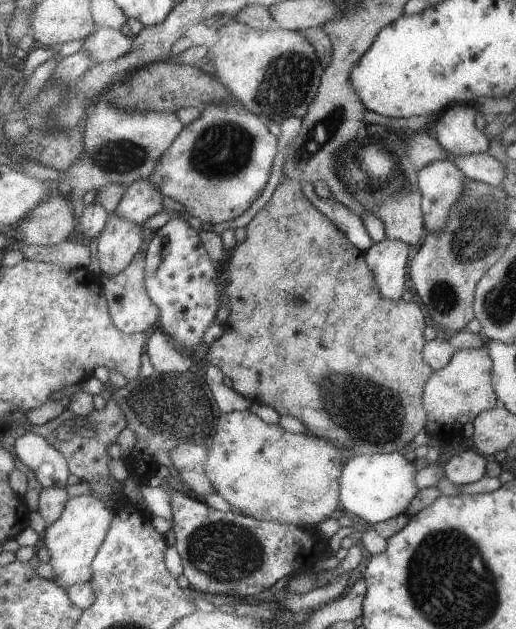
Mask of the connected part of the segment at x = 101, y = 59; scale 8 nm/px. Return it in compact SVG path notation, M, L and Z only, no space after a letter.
M100 28L87 37L87 43L83 45L83 48L91 53L93 63L99 65L127 55L133 47L133 41L135 37L127 37L119 29Z

